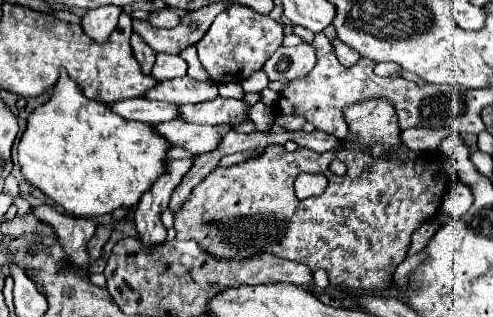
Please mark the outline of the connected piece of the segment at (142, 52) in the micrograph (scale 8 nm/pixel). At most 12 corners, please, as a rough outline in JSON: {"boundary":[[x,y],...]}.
{"boundary":[[132,35],[132,51],[144,75],[150,75],[156,51]]}

